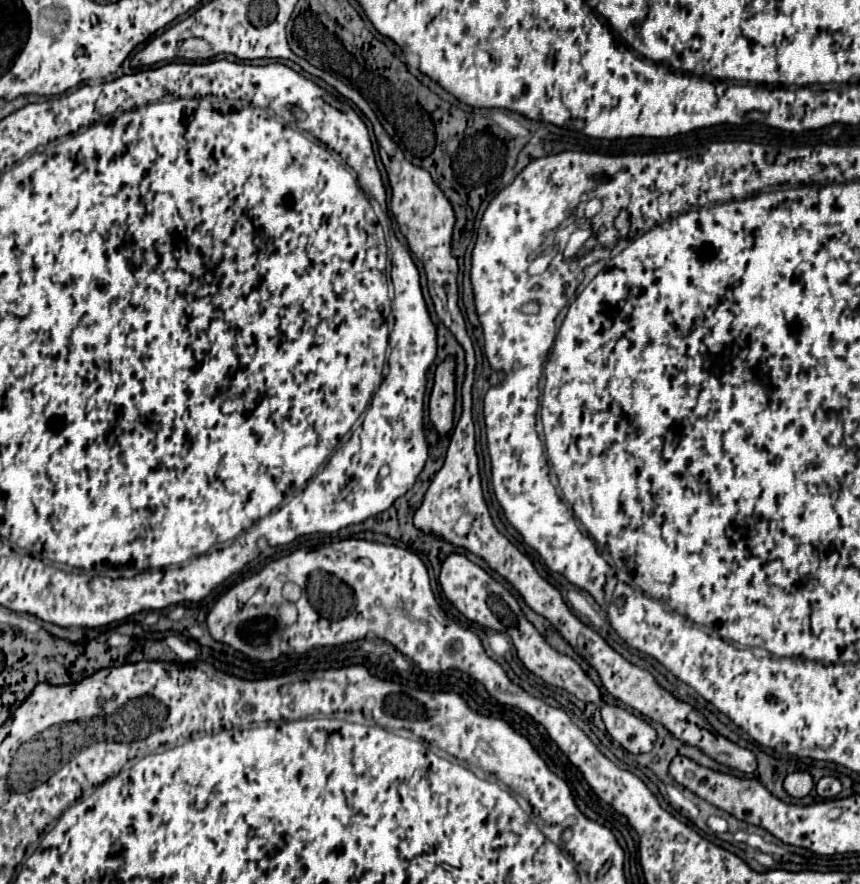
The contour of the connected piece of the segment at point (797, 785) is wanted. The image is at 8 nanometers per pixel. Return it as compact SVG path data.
M795 771L795 773L789 773L785 777L785 783L783 783L785 791L791 795L791 797L805 797L809 795L811 787L813 787L813 777L811 773L807 771Z

